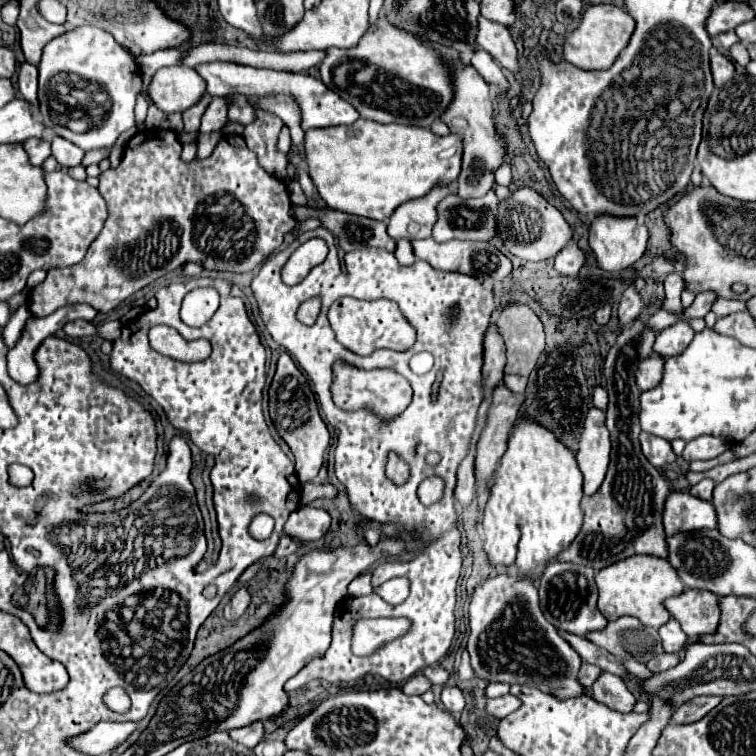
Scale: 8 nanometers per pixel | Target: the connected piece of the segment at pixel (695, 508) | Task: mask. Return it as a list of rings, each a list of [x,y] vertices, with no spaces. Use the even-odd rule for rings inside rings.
[[[672,492],[666,500],[664,510],[664,526],[666,534],[678,534],[678,532],[694,532],[702,528],[716,528],[716,510],[712,502],[696,498],[688,492]]]

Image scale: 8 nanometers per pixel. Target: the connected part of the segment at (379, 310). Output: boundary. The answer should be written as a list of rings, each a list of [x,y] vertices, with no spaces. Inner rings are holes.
[[[342,298],[342,302],[334,302],[334,306],[330,308],[328,320],[336,334],[336,340],[358,356],[368,356],[378,348],[404,352],[404,350],[412,348],[412,344],[416,342],[414,326],[402,316],[398,306],[390,300],[368,302],[368,300]]]

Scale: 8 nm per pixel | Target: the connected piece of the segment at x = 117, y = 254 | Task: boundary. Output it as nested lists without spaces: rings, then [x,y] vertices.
[[[154,128],[154,130],[144,130],[144,132],[138,132],[126,146],[124,150],[124,156],[118,164],[118,168],[110,168],[106,172],[100,174],[100,186],[98,190],[102,192],[102,196],[106,198],[108,202],[108,220],[104,222],[104,228],[102,232],[96,236],[96,240],[90,244],[86,256],[82,258],[82,262],[74,264],[74,266],[66,266],[66,268],[54,268],[48,272],[46,280],[42,284],[38,284],[36,288],[32,288],[30,296],[28,296],[28,306],[30,306],[30,312],[36,316],[36,318],[44,318],[48,314],[52,314],[54,310],[58,310],[60,306],[66,306],[66,304],[90,304],[94,306],[98,312],[110,312],[114,310],[122,300],[126,300],[128,296],[132,296],[134,292],[138,292],[140,288],[148,286],[150,282],[154,282],[156,278],[172,272],[174,268],[182,266],[182,264],[188,264],[188,262],[198,262],[202,264],[204,268],[208,270],[226,270],[226,272],[250,272],[254,270],[266,256],[270,256],[274,250],[280,248],[282,240],[284,240],[284,234],[290,232],[294,226],[296,226],[296,220],[292,216],[292,204],[290,204],[290,194],[288,194],[288,188],[286,188],[286,182],[268,174],[256,160],[256,154],[246,146],[244,138],[242,136],[236,136],[236,134],[226,134],[218,146],[214,148],[214,152],[204,158],[204,160],[198,160],[194,158],[192,162],[182,162],[180,160],[180,152],[182,152],[182,144],[178,142],[176,134],[172,130],[162,130],[162,128]]]

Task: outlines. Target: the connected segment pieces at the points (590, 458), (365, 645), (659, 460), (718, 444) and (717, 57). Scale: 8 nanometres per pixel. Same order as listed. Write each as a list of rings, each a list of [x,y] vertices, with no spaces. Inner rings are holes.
[[[594,406],[588,410],[584,432],[576,452],[576,460],[584,476],[584,494],[594,494],[600,488],[606,466],[610,462],[610,436],[604,420],[606,418],[602,410]]]
[[[408,618],[360,619],[354,626],[352,652],[370,656],[384,644],[402,638],[410,630],[410,626],[412,622]]]
[[[642,432],[640,434],[640,442],[642,442],[642,452],[644,452],[644,456],[648,458],[648,462],[652,466],[662,468],[664,464],[670,464],[670,462],[676,460],[676,454],[672,452],[670,442],[666,442],[664,438],[658,438],[658,436]]]
[[[702,436],[702,438],[694,438],[692,442],[686,444],[682,458],[686,462],[694,462],[694,460],[710,460],[716,458],[718,454],[722,454],[728,448],[728,442],[724,438],[714,438],[714,436]]]
[[[716,52],[716,54],[712,54],[710,56],[710,66],[712,66],[712,74],[714,74],[714,84],[718,86],[718,88],[722,88],[728,80],[732,80],[734,78],[734,64],[732,64],[732,60],[728,58],[728,56],[724,56],[724,54],[720,54],[720,52]]]

